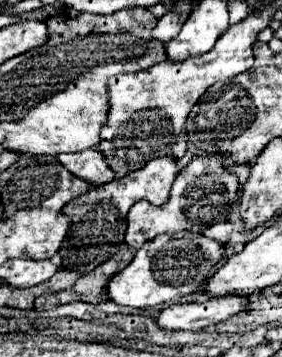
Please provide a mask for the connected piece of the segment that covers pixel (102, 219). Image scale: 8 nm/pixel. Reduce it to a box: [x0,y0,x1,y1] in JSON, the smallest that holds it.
[61,157,177,275]

